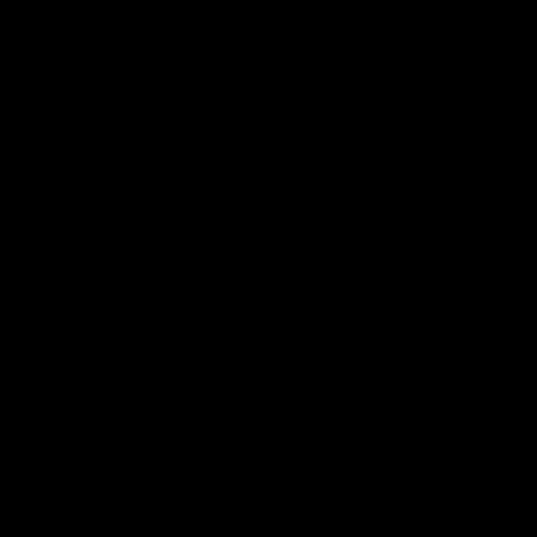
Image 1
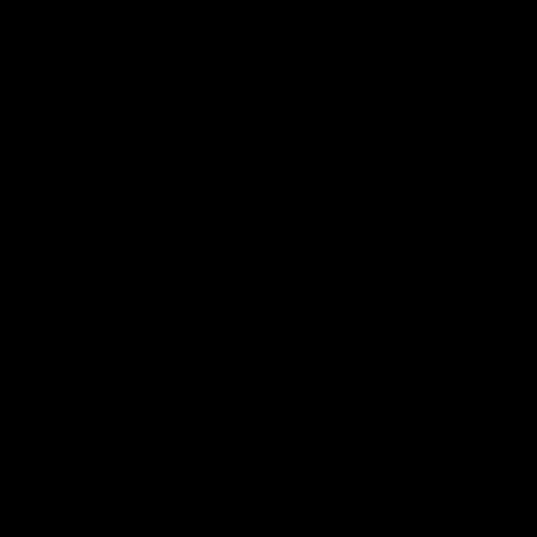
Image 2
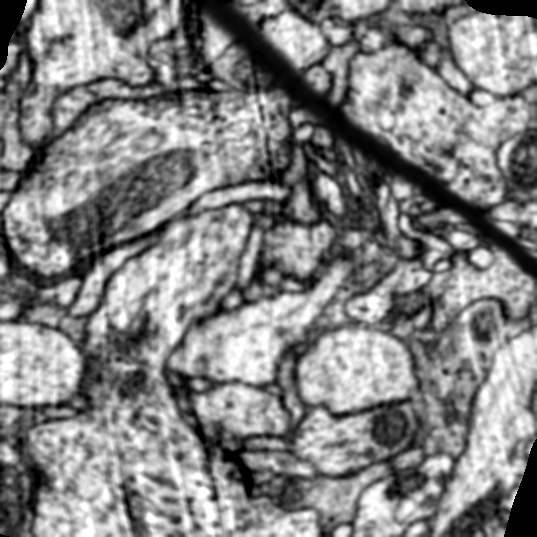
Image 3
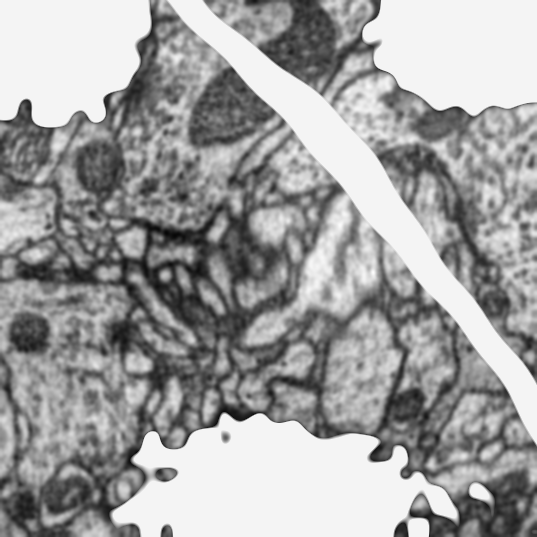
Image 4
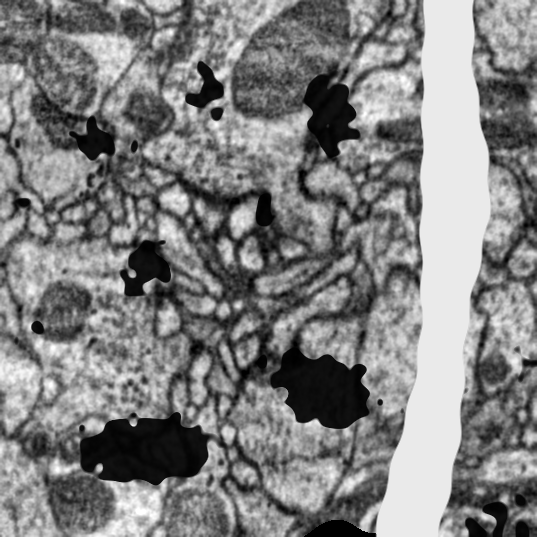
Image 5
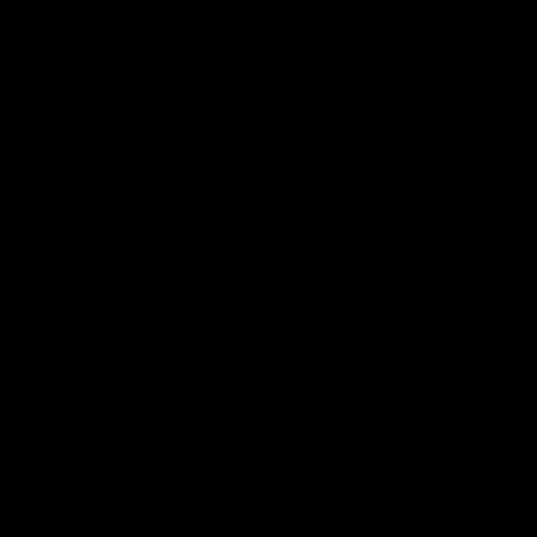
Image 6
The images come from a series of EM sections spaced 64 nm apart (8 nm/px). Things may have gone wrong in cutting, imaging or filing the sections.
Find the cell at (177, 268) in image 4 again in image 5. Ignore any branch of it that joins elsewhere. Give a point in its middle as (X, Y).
(225, 246)

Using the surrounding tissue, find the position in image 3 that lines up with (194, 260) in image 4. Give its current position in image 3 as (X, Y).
(317, 177)

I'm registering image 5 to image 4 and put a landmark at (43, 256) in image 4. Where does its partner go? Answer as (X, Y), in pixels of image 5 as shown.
(89, 216)

